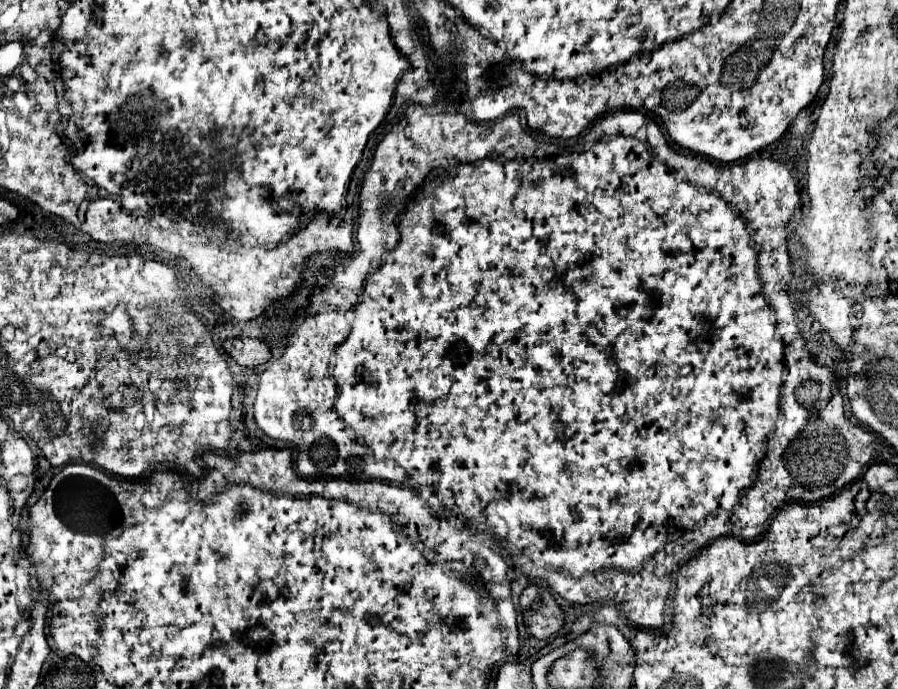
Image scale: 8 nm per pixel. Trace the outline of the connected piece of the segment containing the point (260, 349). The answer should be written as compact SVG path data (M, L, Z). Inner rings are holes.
M252 337L226 339L224 349L238 365L248 367L248 369L254 369L270 359L270 349L266 347L266 343Z

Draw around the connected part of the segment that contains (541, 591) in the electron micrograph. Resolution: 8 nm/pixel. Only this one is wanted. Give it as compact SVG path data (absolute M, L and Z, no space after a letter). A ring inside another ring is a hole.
M528 585L520 595L526 631L536 639L548 639L564 627L564 613L546 585Z

